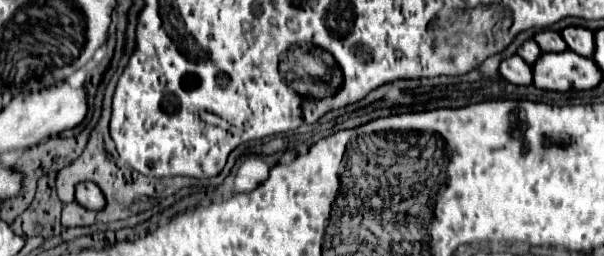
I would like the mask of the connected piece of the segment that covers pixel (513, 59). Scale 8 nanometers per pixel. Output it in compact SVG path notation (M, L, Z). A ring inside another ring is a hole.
M518 54L510 56L510 58L504 58L500 62L500 74L512 82L512 84L518 84L518 86L526 86L526 84L532 84L532 68L522 62L522 58Z

